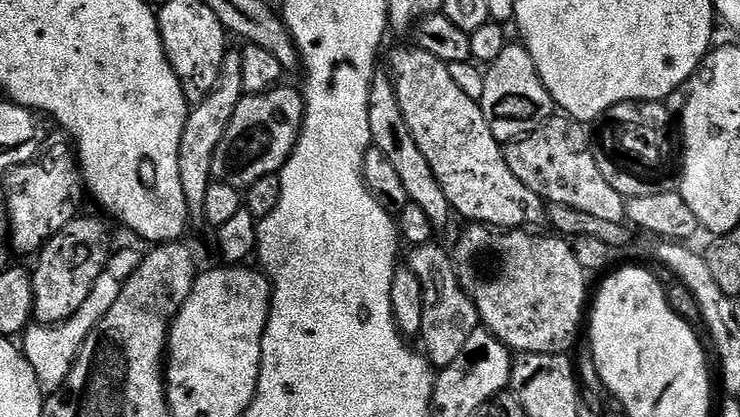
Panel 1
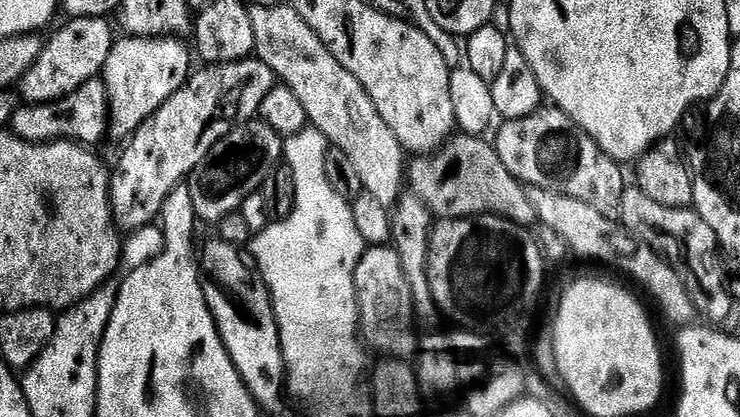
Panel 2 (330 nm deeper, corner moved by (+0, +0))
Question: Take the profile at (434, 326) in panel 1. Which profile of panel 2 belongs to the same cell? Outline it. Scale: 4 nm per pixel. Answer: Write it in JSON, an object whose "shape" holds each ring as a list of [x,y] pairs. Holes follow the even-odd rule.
{"shape":[[[388,244],[365,247],[354,274],[356,305],[360,311],[359,335],[369,349],[377,348],[385,357],[407,361],[418,352],[418,325],[412,307],[410,282],[402,270],[395,248]]]}

